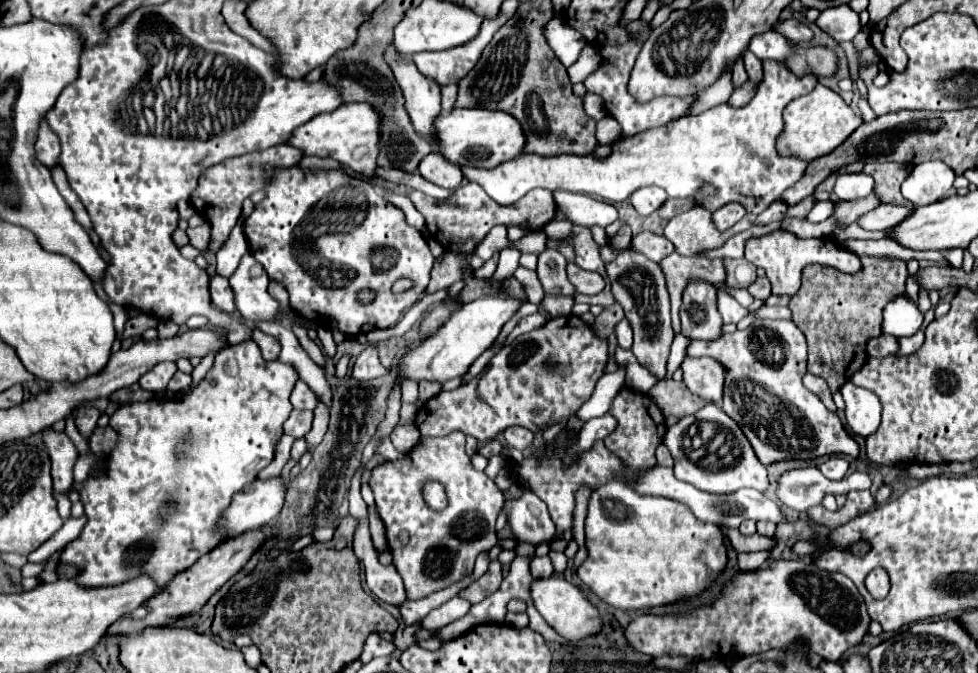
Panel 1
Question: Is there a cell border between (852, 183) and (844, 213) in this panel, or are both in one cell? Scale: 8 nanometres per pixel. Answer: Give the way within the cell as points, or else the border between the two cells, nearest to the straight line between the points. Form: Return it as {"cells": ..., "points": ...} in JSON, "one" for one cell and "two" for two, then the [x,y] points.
{"cells":"two","points":[[841,201],[853,201],[857,198],[864,198],[866,195],[869,195],[872,191],[874,191]]}

